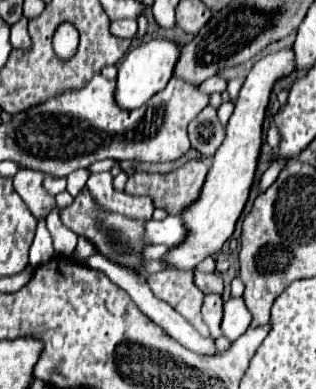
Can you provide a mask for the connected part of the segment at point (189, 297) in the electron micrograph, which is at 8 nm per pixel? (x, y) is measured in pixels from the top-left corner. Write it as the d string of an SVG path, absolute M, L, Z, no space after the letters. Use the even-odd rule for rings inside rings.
M166 269L148 276L148 285L154 296L168 302L178 314L182 314L202 336L208 336L210 330L202 320L200 308L204 294L194 286L192 270Z

